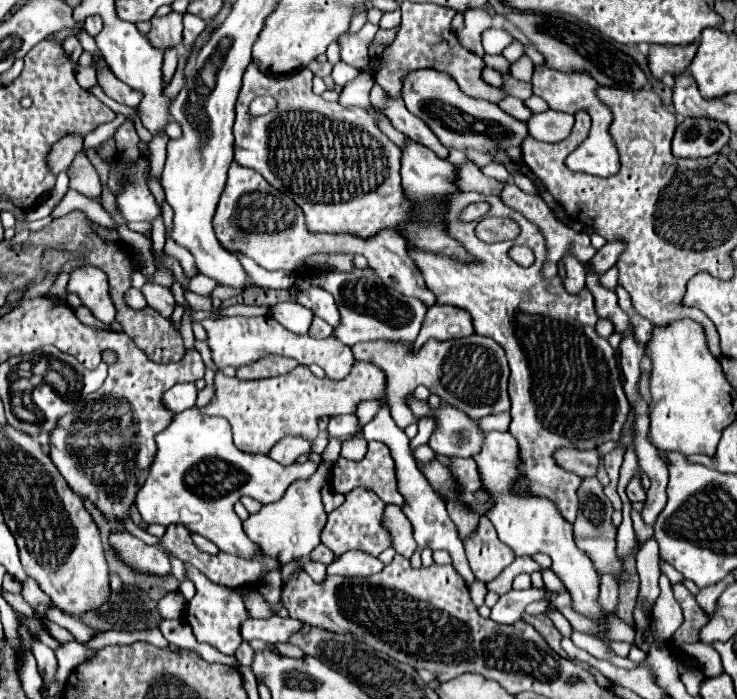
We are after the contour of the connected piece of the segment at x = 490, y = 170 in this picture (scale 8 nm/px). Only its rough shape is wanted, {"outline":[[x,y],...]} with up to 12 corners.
{"outline":[[495,162],[481,168],[481,172],[499,180],[507,182],[511,174],[505,166]]}

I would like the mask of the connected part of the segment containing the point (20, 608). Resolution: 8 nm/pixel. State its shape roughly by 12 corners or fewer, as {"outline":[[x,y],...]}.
{"outline":[[2,590],[3,598],[19,614],[33,616],[31,606],[19,596]]}

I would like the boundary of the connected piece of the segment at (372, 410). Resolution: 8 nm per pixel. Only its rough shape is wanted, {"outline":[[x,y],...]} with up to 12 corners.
{"outline":[[363,400],[355,410],[359,420],[357,436],[363,426],[377,414],[377,400]]}

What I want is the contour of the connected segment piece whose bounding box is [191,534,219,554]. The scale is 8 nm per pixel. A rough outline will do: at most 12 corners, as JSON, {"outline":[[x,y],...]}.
{"outline":[[191,534],[191,540],[201,552],[217,554],[213,542],[199,534]]}

